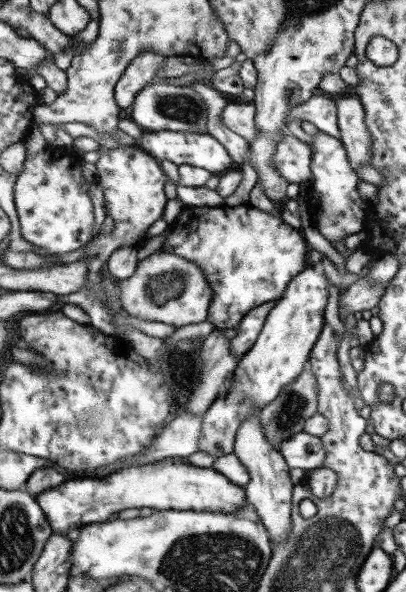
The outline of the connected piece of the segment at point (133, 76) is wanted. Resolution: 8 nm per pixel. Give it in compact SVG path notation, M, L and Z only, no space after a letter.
M143 50L123 70L122 76L115 82L114 97L120 109L125 109L134 101L135 94L151 82L157 70L163 66L165 58L151 50Z

